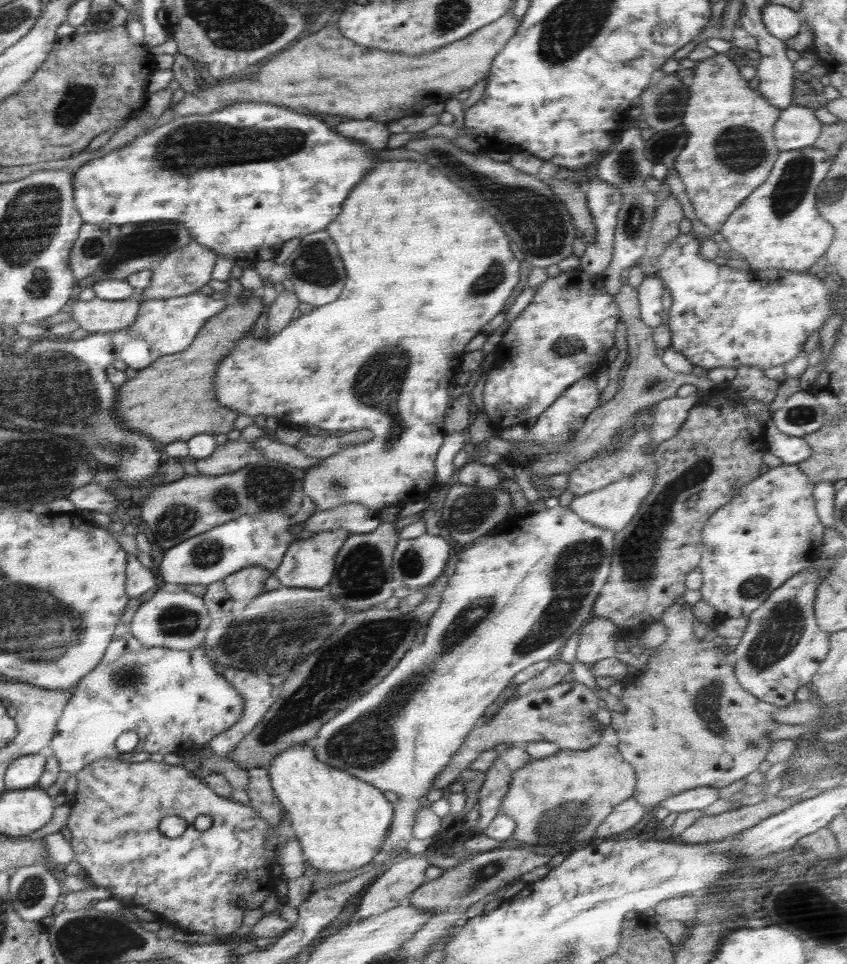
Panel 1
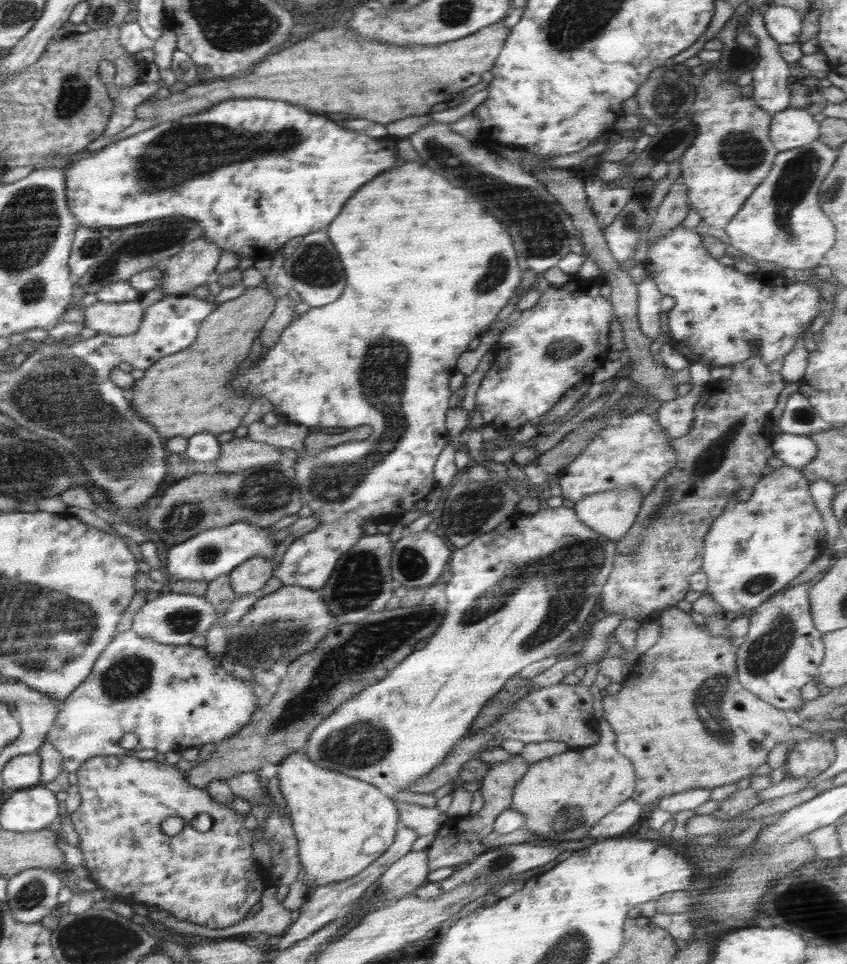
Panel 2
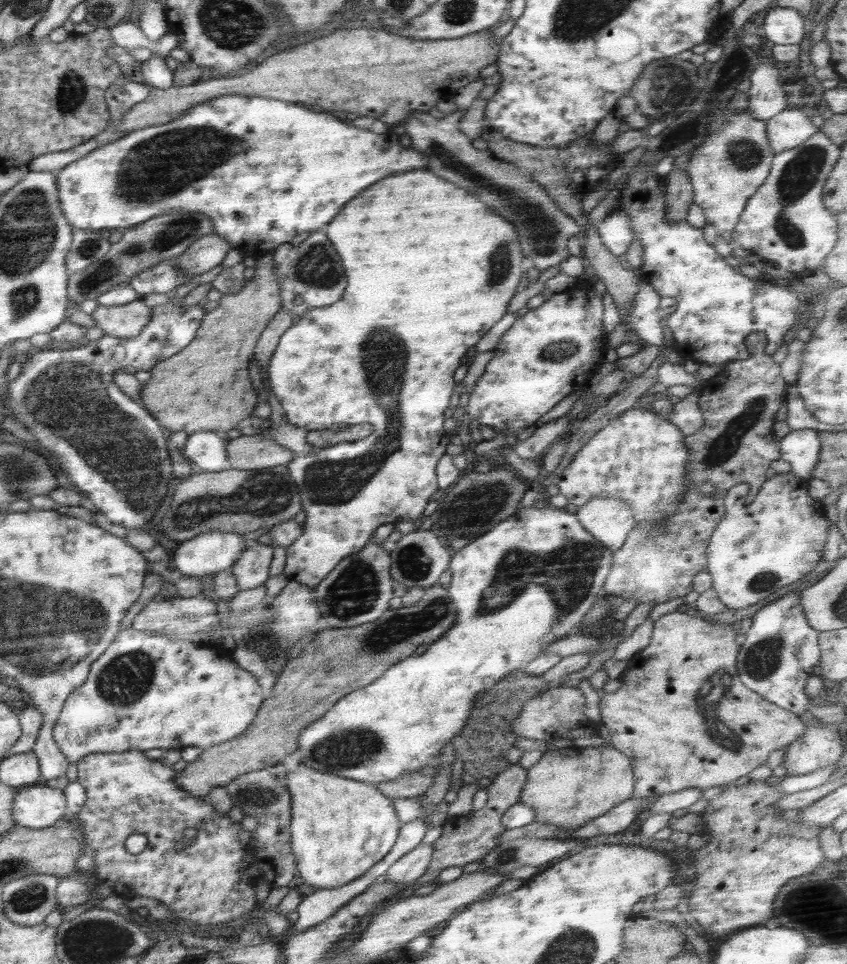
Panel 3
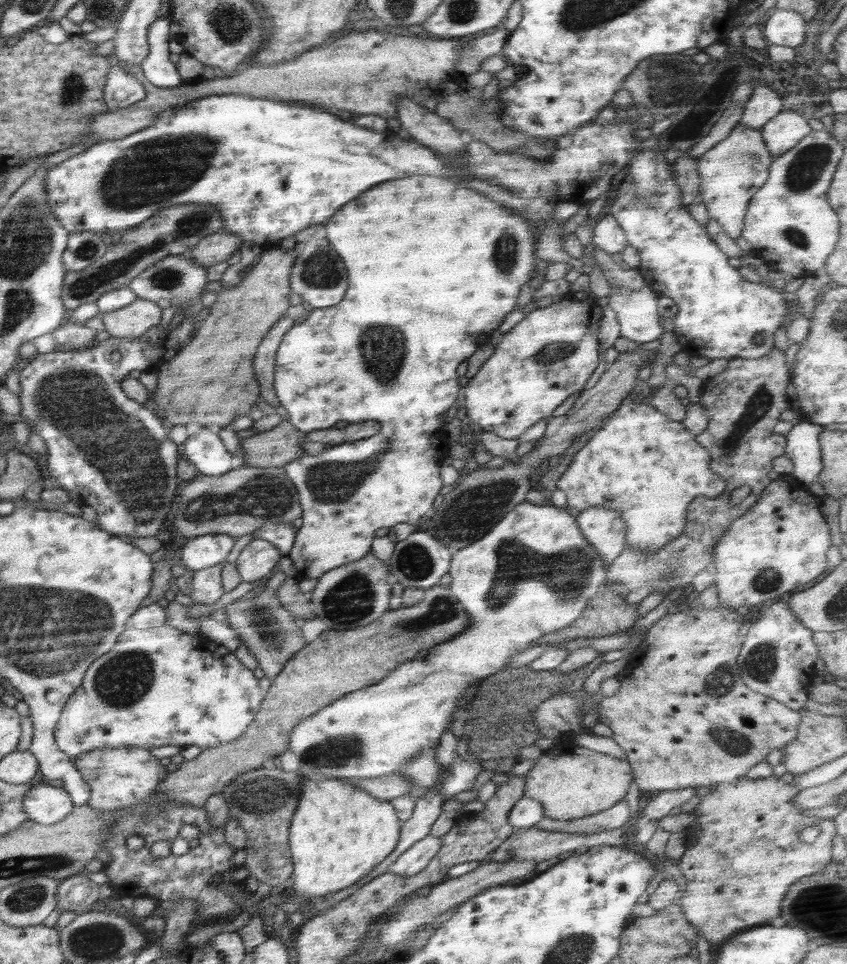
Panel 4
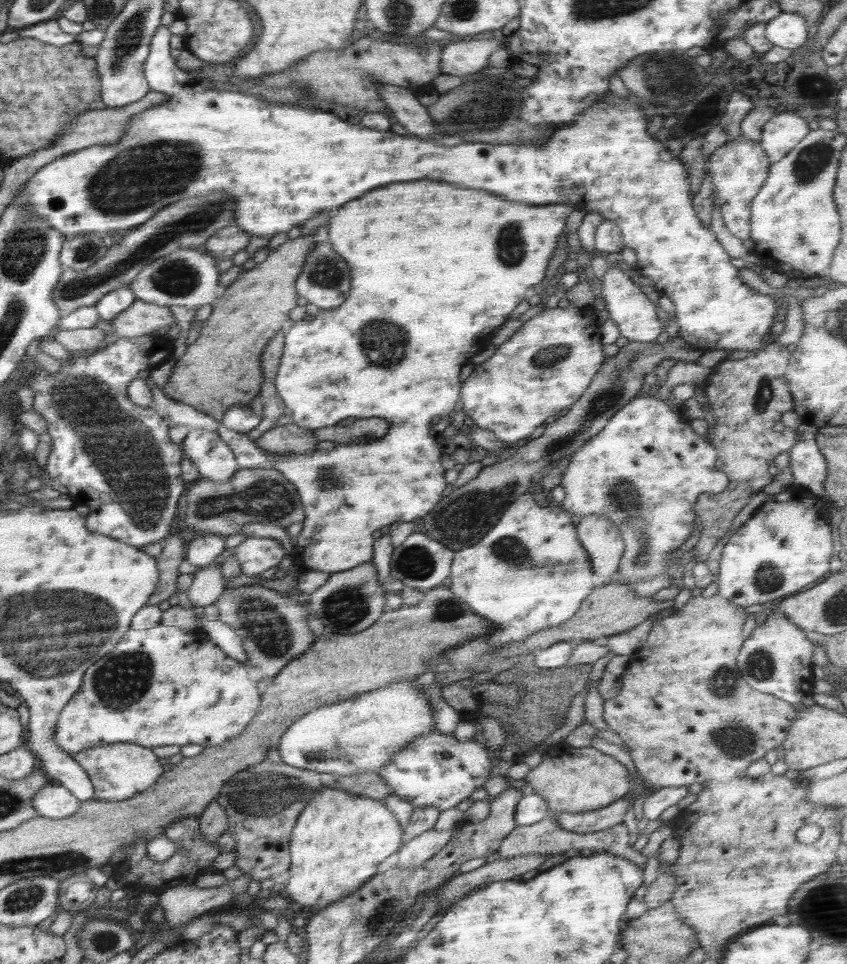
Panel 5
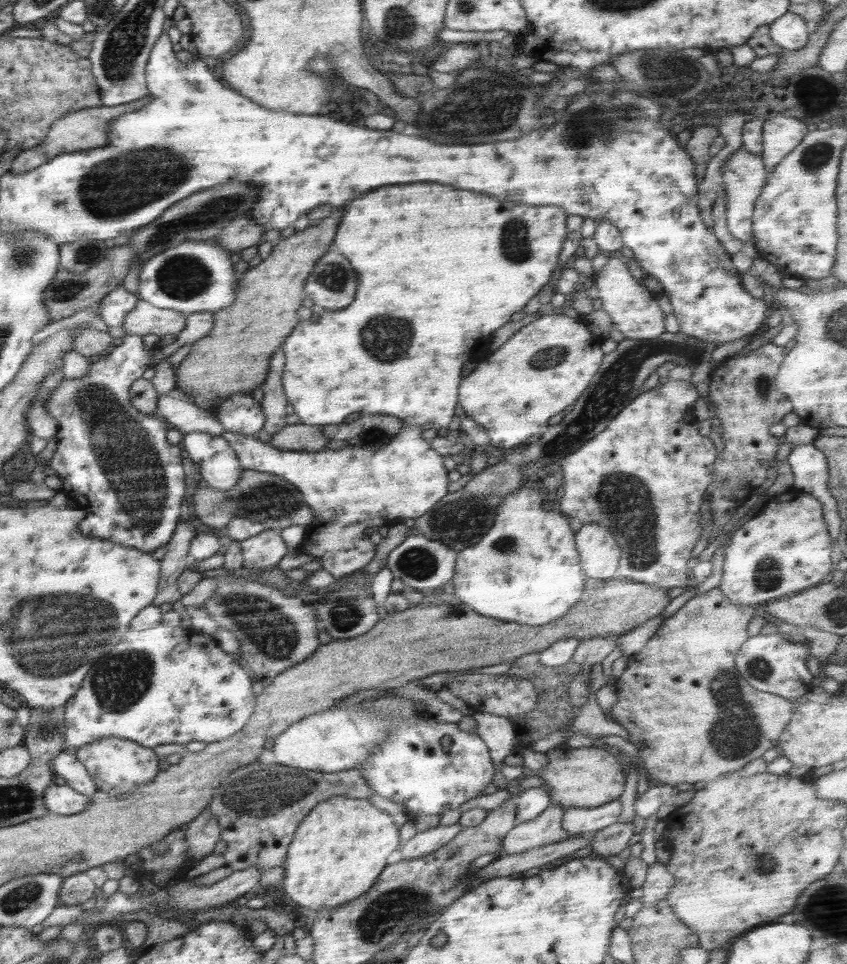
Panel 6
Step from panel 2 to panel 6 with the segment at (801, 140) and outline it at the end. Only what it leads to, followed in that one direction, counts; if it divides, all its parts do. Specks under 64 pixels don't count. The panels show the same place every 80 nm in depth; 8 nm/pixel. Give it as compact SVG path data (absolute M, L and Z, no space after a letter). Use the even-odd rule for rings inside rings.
M776 116L763 122L763 141L761 144L763 161L767 174L806 136L808 128L796 118Z

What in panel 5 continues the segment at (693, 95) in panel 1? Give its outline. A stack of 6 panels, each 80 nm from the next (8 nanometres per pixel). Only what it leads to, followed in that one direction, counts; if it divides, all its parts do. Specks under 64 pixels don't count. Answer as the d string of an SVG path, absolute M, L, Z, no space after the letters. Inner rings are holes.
M743 134L726 141L711 155L707 155L705 174L713 184L714 206L719 206L726 228L738 238L748 240L750 234L750 207L766 180L771 162L761 147L761 143Z

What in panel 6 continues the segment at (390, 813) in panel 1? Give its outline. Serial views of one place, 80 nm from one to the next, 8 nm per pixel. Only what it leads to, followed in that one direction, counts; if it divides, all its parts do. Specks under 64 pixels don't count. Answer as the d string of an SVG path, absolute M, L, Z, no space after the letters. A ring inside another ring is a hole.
M328 798L318 804L293 834L284 861L284 893L300 906L327 911L365 895L381 876L386 858L401 844L392 818L366 799Z

